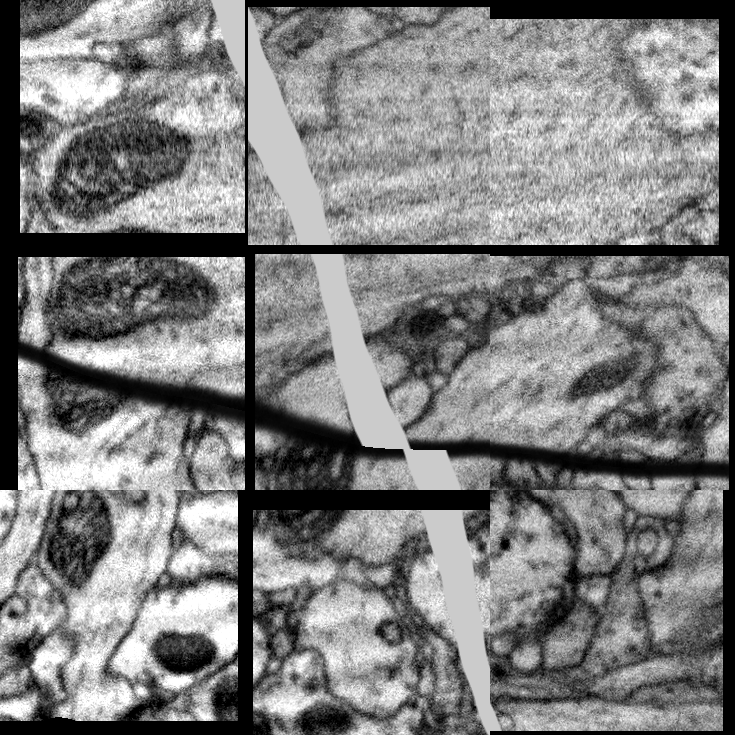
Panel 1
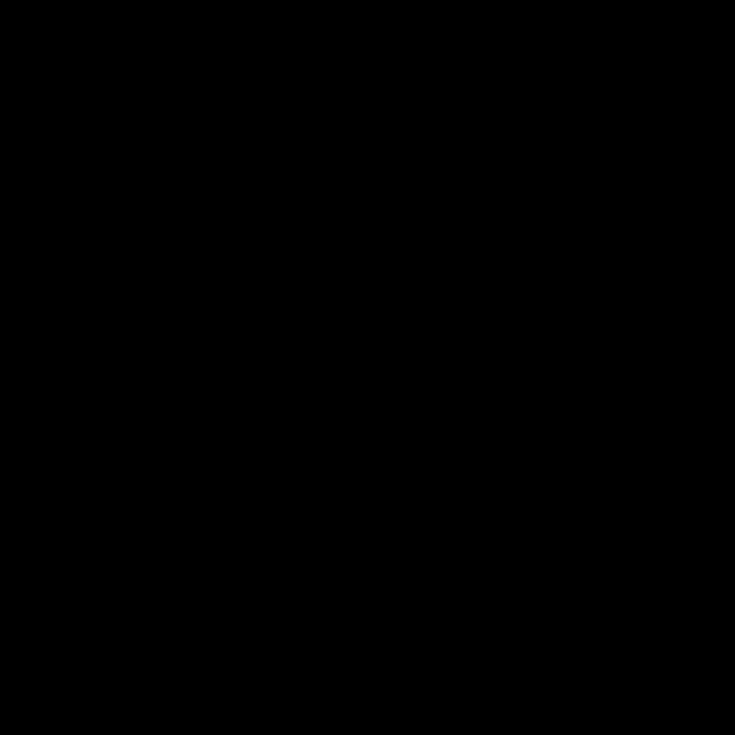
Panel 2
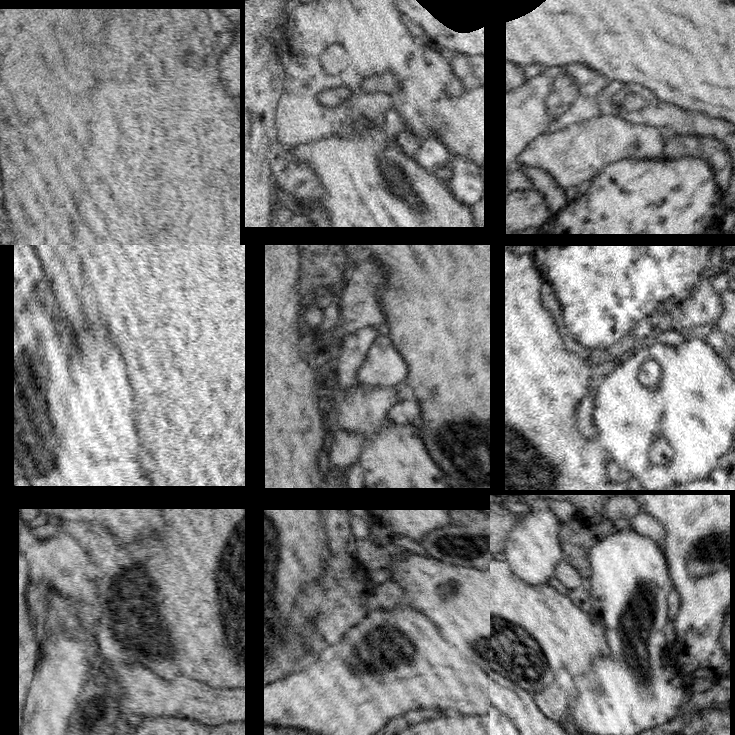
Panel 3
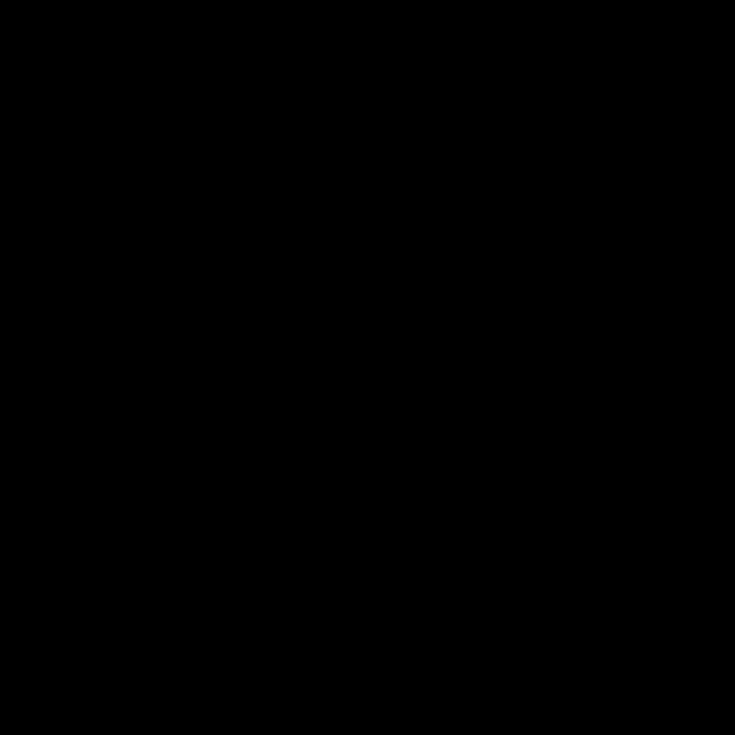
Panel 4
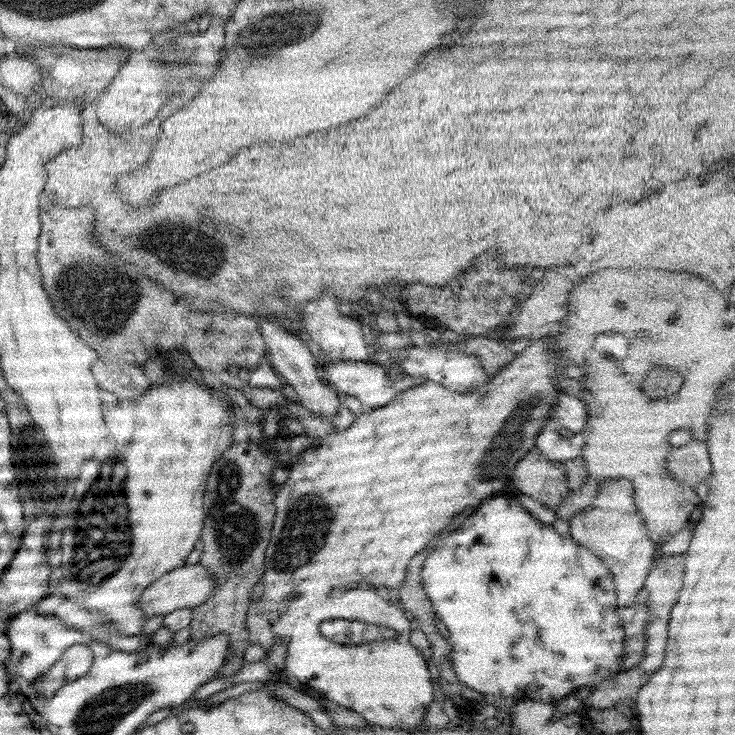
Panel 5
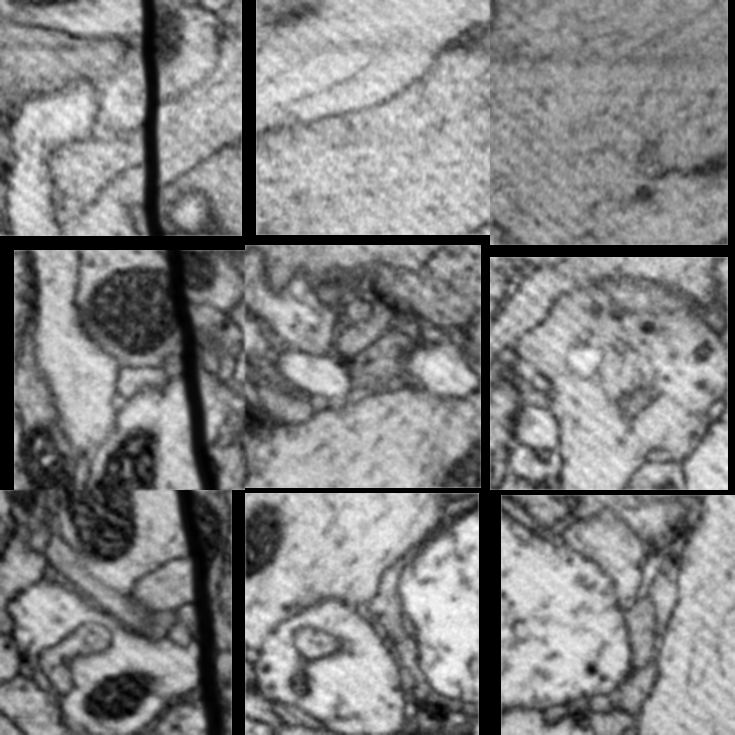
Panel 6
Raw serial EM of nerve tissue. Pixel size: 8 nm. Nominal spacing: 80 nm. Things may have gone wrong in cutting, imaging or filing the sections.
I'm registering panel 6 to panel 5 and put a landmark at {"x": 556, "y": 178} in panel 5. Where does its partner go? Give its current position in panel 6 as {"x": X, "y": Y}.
{"x": 542, "y": 174}

